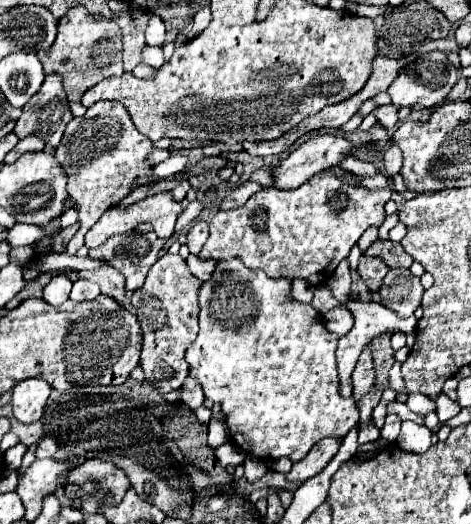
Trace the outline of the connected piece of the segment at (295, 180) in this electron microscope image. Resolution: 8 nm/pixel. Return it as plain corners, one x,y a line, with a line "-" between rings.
314,136
302,146
298,146
286,160
270,166
274,188
292,190
310,180
314,174
336,166
344,154
350,154
352,142
342,136

